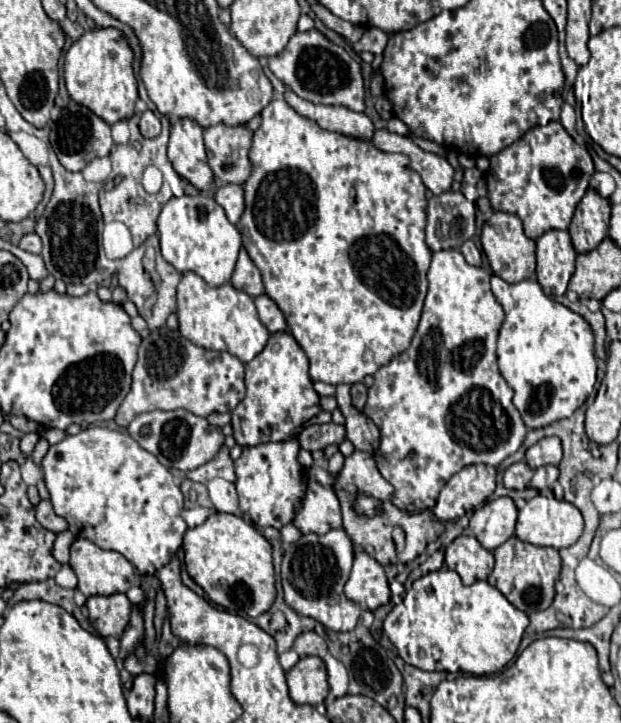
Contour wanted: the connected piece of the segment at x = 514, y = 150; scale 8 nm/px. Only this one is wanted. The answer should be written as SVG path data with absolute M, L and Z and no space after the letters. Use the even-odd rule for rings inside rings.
M550 121L544 127L530 129L522 139L518 139L518 143L512 143L510 147L502 149L498 155L492 155L490 169L484 173L484 177L486 177L488 199L492 203L492 209L518 215L520 221L524 223L526 237L538 239L550 229L568 229L574 209L588 189L592 173L594 173L594 163L590 153L566 133L560 121Z

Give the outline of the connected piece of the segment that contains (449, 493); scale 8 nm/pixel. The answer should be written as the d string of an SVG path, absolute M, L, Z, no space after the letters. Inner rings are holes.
M482 463L464 467L456 473L442 489L440 499L434 507L436 519L456 519L466 513L466 503L472 503L472 509L482 505L496 487L496 469Z

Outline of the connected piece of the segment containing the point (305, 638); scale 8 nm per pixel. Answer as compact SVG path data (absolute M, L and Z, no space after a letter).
M304 631L296 637L294 641L294 647L292 647L300 657L306 657L306 655L316 655L316 657L324 657L328 653L328 647L326 647L326 641L314 633L314 631Z

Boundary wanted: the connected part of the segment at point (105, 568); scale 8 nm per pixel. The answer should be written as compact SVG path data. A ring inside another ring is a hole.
M76 539L70 547L70 567L78 577L78 589L86 595L114 595L126 593L132 585L136 585L136 567L118 551L104 551L96 547L88 539Z

